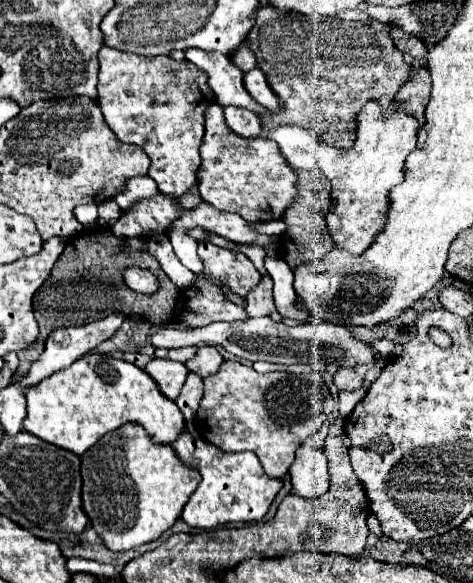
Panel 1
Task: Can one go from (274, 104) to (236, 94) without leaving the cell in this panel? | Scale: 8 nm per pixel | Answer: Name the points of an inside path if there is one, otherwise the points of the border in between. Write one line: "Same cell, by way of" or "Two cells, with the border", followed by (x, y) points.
Two cells, with the border (244, 73), (244, 87), (247, 89), (250, 97), (267, 109), (265, 114), (261, 116)

